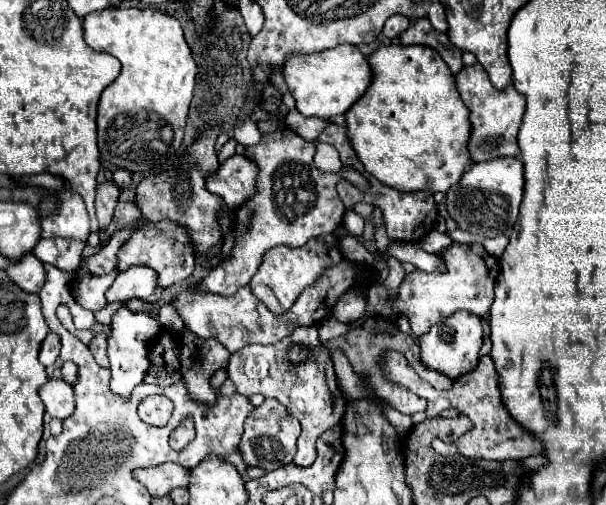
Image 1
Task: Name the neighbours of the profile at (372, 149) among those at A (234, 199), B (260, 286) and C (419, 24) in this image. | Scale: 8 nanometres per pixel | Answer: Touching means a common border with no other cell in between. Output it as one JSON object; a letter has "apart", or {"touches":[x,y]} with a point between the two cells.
{"A":"apart","B":"apart","C":{"touches":[432,49]}}

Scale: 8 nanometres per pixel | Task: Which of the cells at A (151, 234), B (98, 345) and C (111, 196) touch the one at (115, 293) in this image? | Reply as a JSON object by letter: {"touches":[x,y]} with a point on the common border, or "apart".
{"A":{"touches":[148,267]},"B":"apart","C":"apart"}

